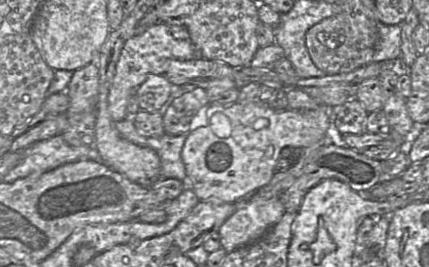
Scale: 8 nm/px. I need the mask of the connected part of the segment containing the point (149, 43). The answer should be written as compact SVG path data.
M157 23L144 33L130 37L124 43L116 71L107 97L107 108L114 122L127 117L127 106L130 96L150 74L163 75L170 61L174 59L192 60L201 58L184 26Z

